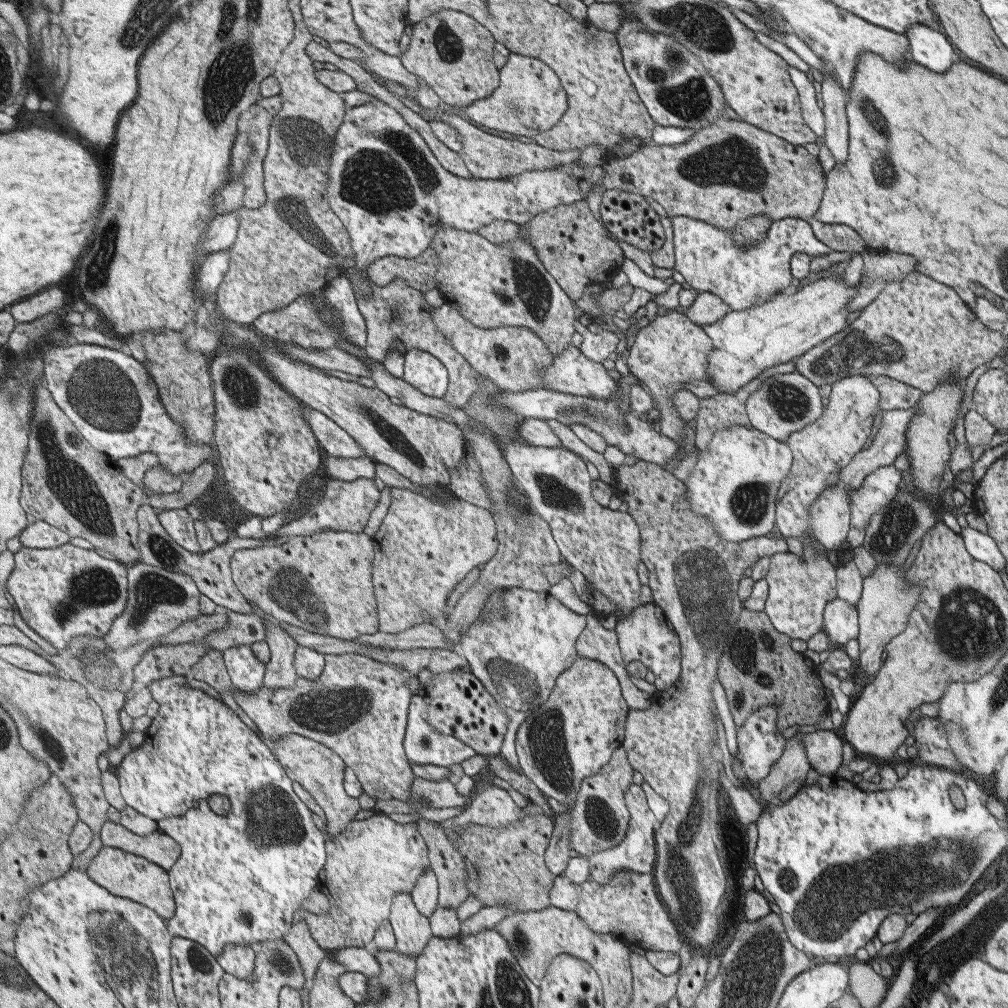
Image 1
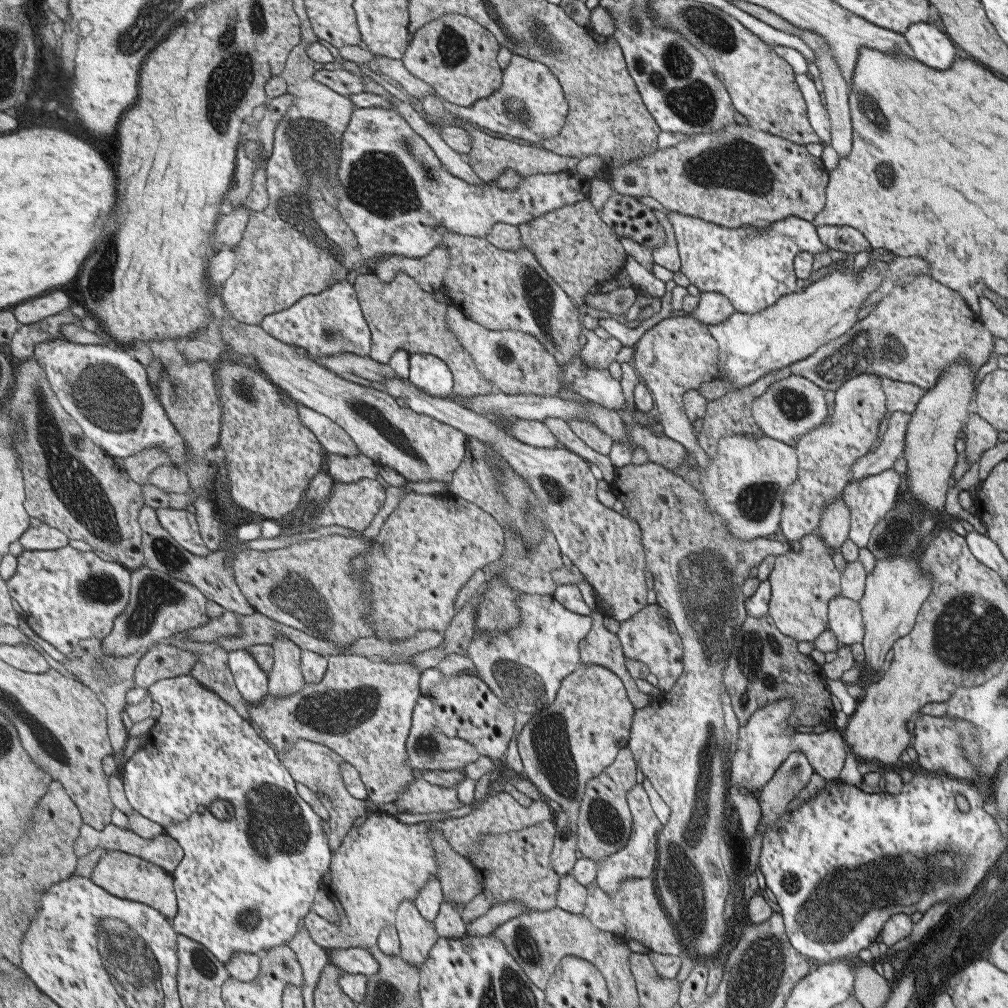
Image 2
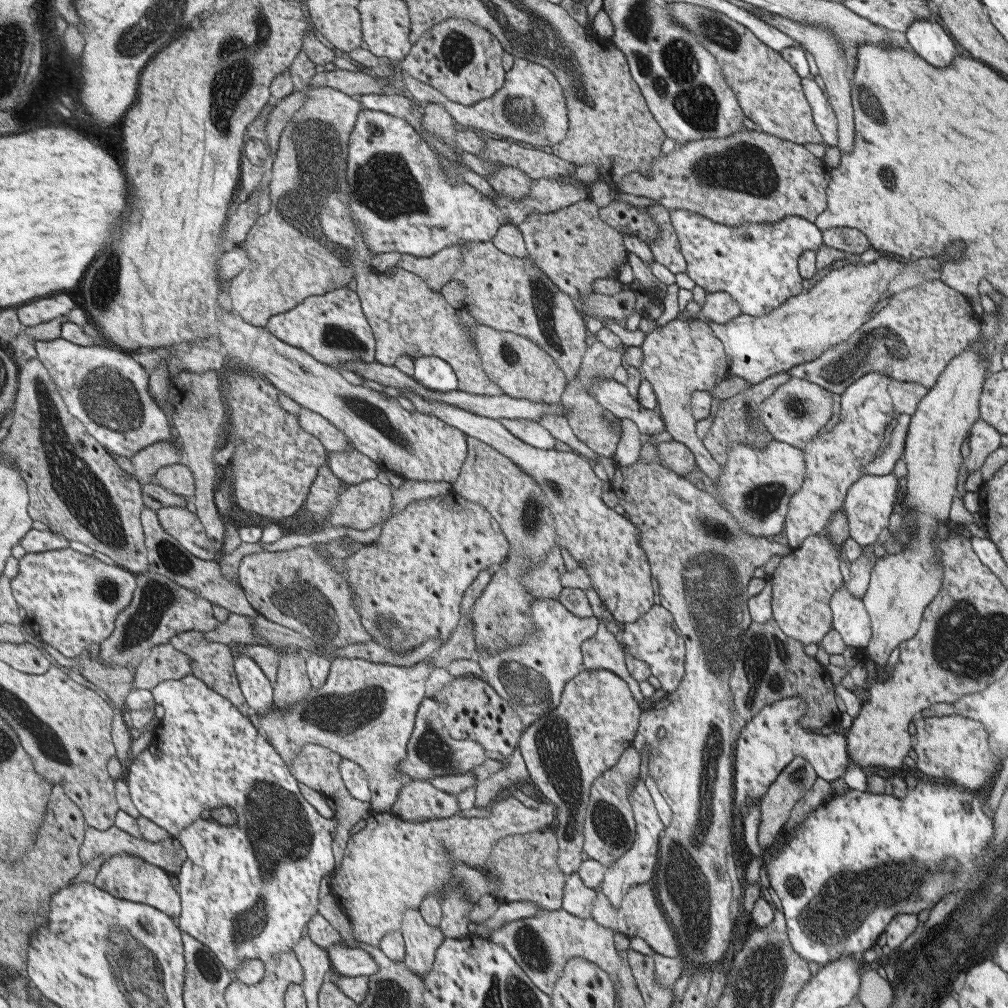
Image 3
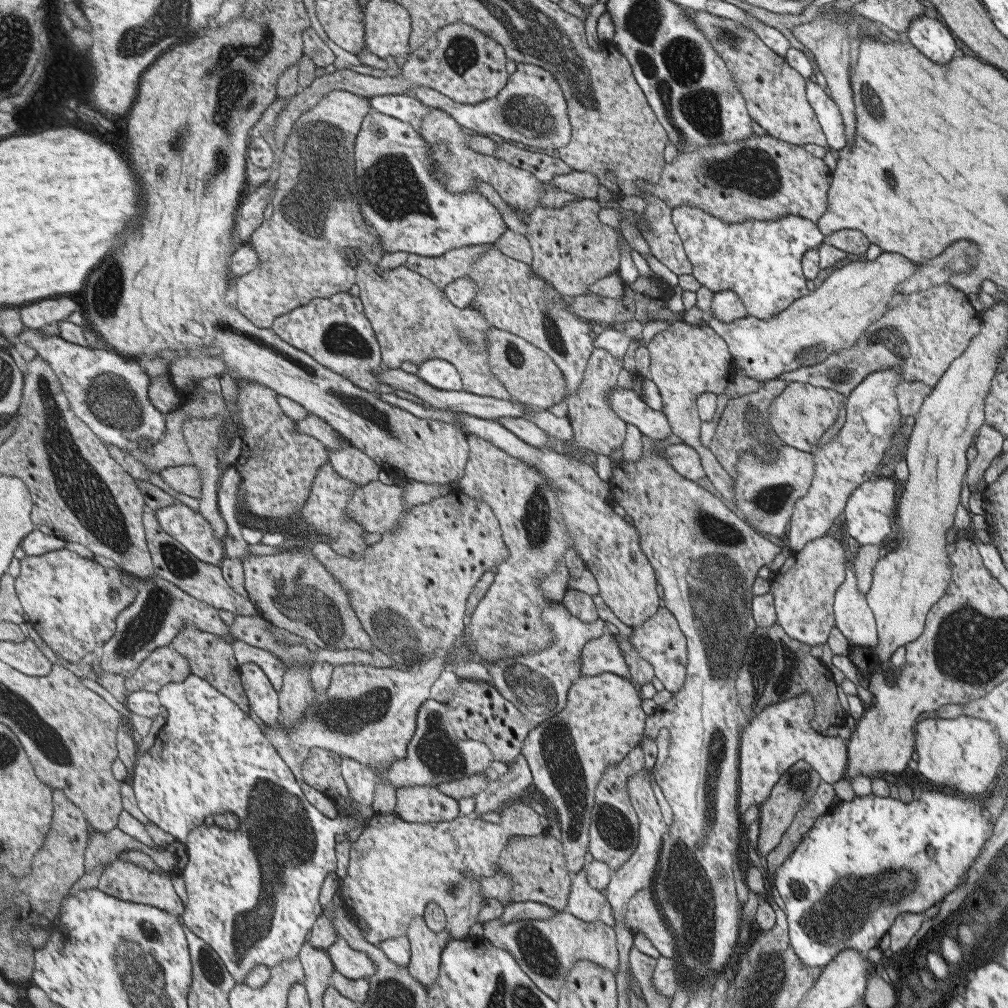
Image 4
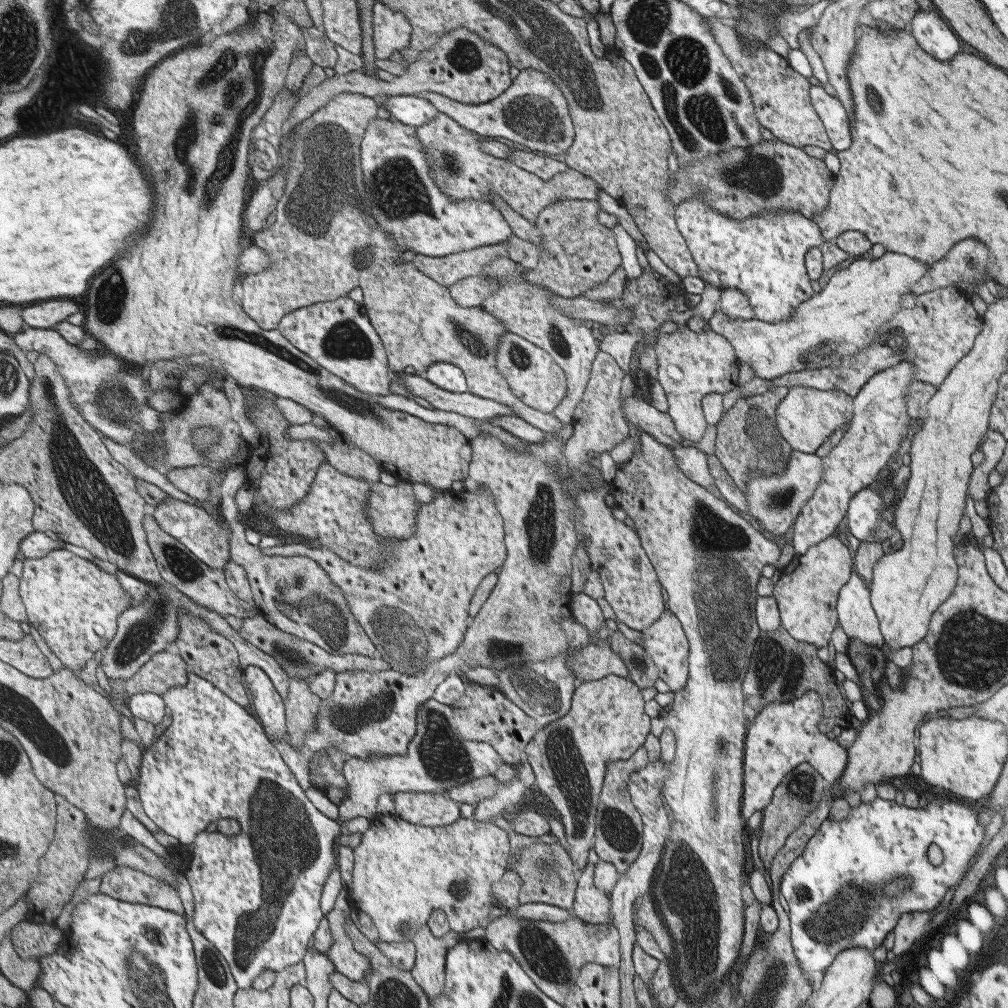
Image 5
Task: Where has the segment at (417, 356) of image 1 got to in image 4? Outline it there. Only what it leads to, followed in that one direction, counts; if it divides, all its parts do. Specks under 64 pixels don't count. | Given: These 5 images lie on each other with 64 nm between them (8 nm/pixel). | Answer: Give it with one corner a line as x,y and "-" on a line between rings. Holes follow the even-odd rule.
445,358
427,359
417,366
417,372
414,375
437,390
461,391
463,388
461,376

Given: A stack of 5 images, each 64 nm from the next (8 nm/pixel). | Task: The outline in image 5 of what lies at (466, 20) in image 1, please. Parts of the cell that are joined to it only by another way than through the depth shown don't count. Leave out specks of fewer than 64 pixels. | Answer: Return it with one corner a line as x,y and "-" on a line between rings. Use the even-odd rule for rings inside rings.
452,28
450,32
445,32
436,38
433,48
419,52
415,61
406,67
407,72
401,76
394,76
391,82
383,82
383,80
355,71
348,74
334,74
332,78
327,78
322,84
311,87
309,93
297,101
289,119
285,121
285,138
291,138
292,127
309,119
313,113
331,102
331,99
335,99
337,95
345,92
373,98
432,92
450,97
451,100
462,101
463,104
486,103
498,98
503,91
509,88
511,80
509,80
507,59
501,49
483,41
468,28

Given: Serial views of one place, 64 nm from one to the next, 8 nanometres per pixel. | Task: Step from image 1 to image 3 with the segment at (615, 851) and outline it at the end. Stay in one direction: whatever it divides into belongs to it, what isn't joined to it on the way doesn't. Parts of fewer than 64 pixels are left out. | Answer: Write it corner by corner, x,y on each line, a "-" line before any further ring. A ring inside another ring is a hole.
637,777
631,789
626,793
627,800
631,806
634,822
635,822
635,838
631,847
621,854
615,863
605,867
601,886
597,890
609,898
609,901
615,907
619,907
623,895
627,893
627,889
631,885
649,882
653,879
654,869
658,859
658,840
659,833
663,831
664,824
661,822
657,810
653,804
651,796
645,789
643,781

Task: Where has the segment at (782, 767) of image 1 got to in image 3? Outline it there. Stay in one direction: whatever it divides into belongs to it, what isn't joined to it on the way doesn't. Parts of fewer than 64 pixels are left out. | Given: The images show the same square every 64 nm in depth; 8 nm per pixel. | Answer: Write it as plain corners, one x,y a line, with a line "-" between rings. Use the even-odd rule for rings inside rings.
793,758
787,766
783,767
781,774
775,779
775,782
770,784
767,792
757,800
757,805
760,812
760,821
757,831
757,842
763,850
771,846
775,842
775,836
780,834
782,826
784,826
789,817
790,810
794,809
794,803
802,800
802,797
811,788
816,778
813,767
803,758

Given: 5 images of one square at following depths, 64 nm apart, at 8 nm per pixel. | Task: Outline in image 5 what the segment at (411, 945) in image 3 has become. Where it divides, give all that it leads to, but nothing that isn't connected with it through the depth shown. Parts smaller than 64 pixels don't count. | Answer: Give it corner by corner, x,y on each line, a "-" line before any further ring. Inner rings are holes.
419,925
419,931
409,938
415,946
417,956
414,967
409,971
414,980
418,982
423,992
433,999
443,987
443,969
445,953
449,947
453,947
457,941
469,939
483,939
484,928
477,927
463,934
449,932
435,937
426,925

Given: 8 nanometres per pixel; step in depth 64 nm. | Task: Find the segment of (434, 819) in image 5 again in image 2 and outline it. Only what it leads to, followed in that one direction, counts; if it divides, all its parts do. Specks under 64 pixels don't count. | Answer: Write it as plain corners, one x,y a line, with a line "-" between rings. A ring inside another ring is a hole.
419,777
406,785
403,792
397,796
395,803
397,803
397,812
415,814
447,812
461,806
455,788
438,787

